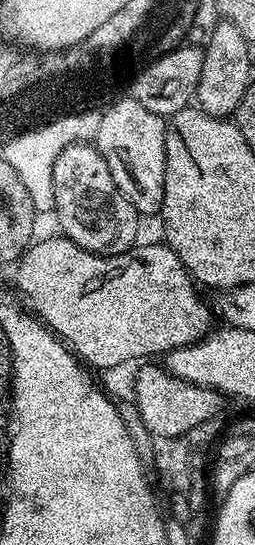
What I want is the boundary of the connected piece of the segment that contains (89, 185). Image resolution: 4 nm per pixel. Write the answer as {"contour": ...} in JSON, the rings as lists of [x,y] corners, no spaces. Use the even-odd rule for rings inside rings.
{"contour":[[[76,142],[65,147],[52,168],[52,182],[54,218],[63,236],[96,256],[116,256],[135,246],[140,214],[117,191],[106,161],[93,144]]]}

